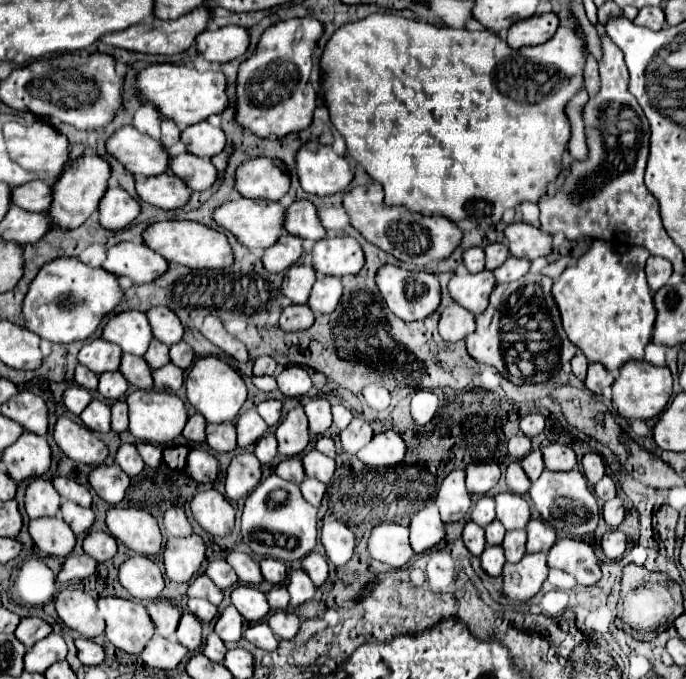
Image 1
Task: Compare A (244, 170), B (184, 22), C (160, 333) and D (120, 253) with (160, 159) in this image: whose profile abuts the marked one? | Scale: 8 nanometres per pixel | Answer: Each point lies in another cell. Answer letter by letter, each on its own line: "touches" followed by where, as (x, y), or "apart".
A: apart
B: apart
C: apart
D: apart

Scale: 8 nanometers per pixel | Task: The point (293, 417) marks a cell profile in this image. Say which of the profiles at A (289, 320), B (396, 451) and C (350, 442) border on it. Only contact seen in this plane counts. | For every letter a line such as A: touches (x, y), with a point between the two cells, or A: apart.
A: apart
B: apart
C: apart

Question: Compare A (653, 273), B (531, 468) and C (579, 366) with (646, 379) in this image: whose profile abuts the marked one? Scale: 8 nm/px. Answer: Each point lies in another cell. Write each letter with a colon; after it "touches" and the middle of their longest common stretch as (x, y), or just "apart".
A: apart
B: apart
C: apart

